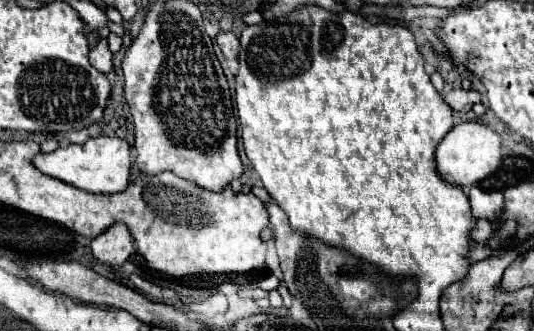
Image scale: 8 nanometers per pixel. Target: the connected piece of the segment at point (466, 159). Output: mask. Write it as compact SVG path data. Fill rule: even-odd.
M467 120L453 126L453 130L439 142L437 152L435 152L439 174L447 182L455 182L459 186L469 186L473 182L479 182L491 176L499 168L501 160L503 160L501 136L477 120Z

